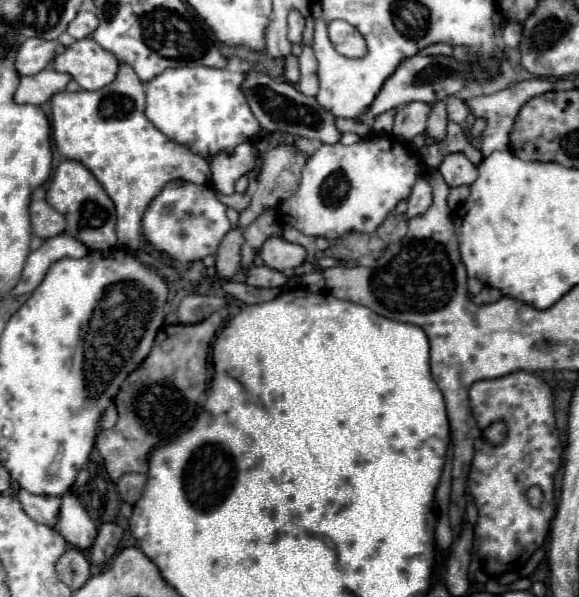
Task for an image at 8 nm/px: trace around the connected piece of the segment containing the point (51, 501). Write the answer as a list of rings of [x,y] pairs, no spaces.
[[[18,490],[16,494],[18,502],[22,504],[22,510],[36,522],[52,526],[56,522],[58,510],[60,510],[60,498],[58,496],[34,496],[26,490]]]

